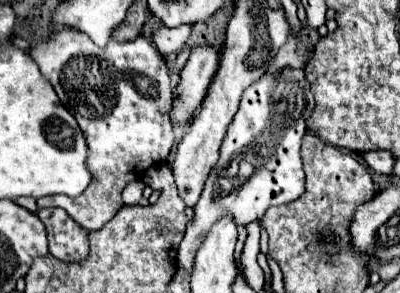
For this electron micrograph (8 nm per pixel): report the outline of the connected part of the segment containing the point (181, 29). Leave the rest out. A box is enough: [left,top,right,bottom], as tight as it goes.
[154,24,190,56]

